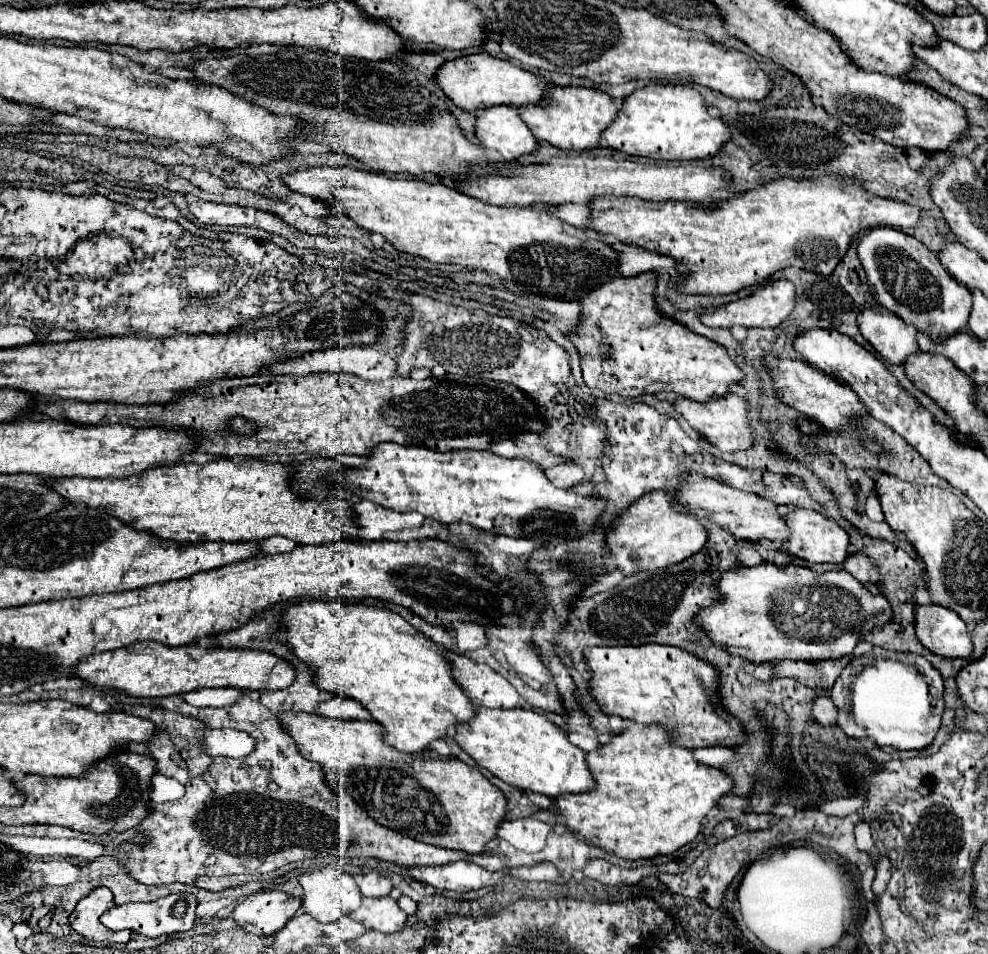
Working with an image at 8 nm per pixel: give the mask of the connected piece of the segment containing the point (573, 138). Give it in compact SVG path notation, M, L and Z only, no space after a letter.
M550 87L544 93L544 99L534 105L522 105L522 121L528 125L532 135L542 143L558 147L562 151L584 151L598 147L600 133L614 121L618 109L612 105L610 95L600 89L586 87Z

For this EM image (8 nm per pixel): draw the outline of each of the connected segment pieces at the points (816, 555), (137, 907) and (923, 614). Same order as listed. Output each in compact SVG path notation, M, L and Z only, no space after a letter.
M796 509L788 515L784 515L784 521L790 527L790 537L782 543L784 553L810 561L810 563L842 563L848 557L850 539L846 535L846 531L840 525L836 525L832 519L828 519L816 511Z
M174 893L168 897L162 897L152 903L126 903L126 905L114 905L112 909L104 911L100 921L112 929L112 931L122 931L130 929L134 933L142 933L146 937L160 937L160 935L170 935L170 933L186 933L194 925L196 917L196 897L190 893Z
M916 605L914 621L918 641L932 653L946 659L970 657L972 641L968 627L954 611L938 605Z

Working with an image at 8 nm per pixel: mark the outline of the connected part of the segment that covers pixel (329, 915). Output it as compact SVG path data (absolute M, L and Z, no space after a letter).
M326 867L306 873L300 877L300 885L304 887L302 909L320 923L332 923L360 907L362 893L346 871Z

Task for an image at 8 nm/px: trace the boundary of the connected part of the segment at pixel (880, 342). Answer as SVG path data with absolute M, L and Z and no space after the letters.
M878 303L864 307L858 315L858 329L862 337L888 361L902 365L910 353L918 351L916 327L910 327L898 315L886 311Z

